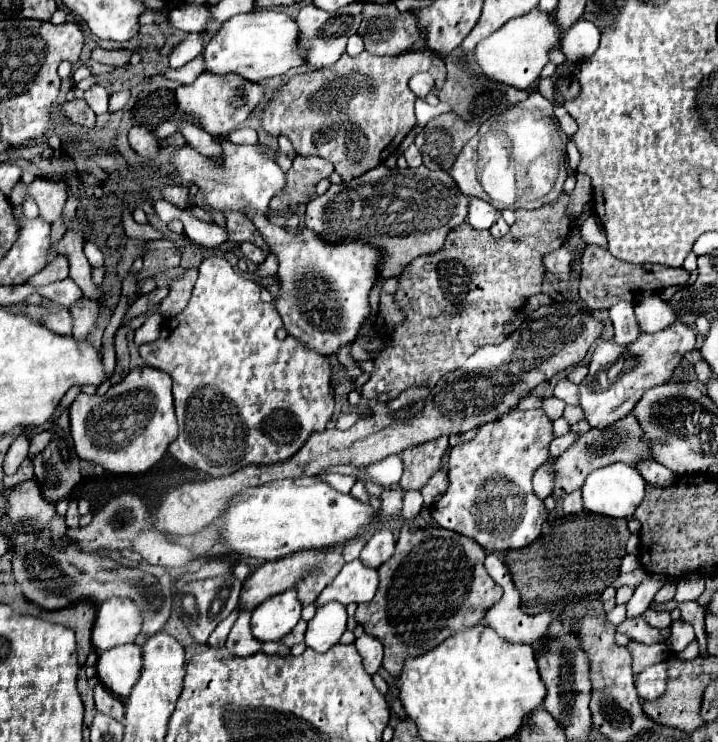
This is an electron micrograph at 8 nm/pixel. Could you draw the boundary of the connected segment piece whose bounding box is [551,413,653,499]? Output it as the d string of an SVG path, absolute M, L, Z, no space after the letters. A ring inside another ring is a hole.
M629 413L623 419L615 421L607 429L589 429L587 433L581 433L577 437L577 443L573 443L573 447L569 447L565 453L561 453L551 463L551 471L555 475L553 497L555 499L563 499L571 491L581 489L583 487L583 481L585 481L585 477L589 473L593 473L595 469L601 469L605 465L617 463L617 461L627 463L627 465L633 465L633 467L637 467L641 461L653 461L651 443L643 439L641 425L637 423L637 417L633 413Z

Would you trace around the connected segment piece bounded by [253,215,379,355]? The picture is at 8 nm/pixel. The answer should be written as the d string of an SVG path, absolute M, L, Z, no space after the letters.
M257 215L253 223L279 259L281 293L275 303L287 331L323 355L355 341L359 327L369 317L369 291L377 281L379 251L359 241L329 245L309 229L289 235L283 227L271 225L265 215Z

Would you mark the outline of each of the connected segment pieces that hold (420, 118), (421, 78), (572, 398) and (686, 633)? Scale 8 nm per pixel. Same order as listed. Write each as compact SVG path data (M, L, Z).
M417 99L417 103L415 103L415 115L417 115L417 127L422 127L427 123L427 121L431 121L433 117L437 117L439 113L445 113L445 111L449 111L449 107L447 105L443 105L443 103L439 103L437 107L431 107L431 105L427 105L423 99Z
M417 73L409 79L409 89L417 95L417 97L425 97L429 95L429 91L435 87L435 81L429 73Z
M561 379L555 385L555 397L565 401L567 405L577 405L577 385L569 385L567 379Z
M677 619L677 621L671 623L671 637L669 637L669 647L671 647L671 651L675 651L675 653L683 651L693 639L695 639L693 627L691 627L687 621Z

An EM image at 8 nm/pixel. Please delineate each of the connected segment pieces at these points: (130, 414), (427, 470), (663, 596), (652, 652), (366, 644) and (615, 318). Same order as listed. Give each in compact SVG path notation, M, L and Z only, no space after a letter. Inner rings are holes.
M153 367L131 369L129 375L113 385L105 395L81 393L71 405L71 437L75 451L81 459L103 465L111 473L143 473L151 469L167 451L169 443L177 437L177 419L173 415L171 377Z
M441 436L437 440L408 448L401 453L405 471L399 481L403 491L419 491L427 481L439 471L442 456L448 449L449 437Z
M667 581L663 587L656 593L655 597L653 598L653 602L658 603L666 603L675 595L677 588L677 583L674 581Z
M629 641L627 643L627 649L631 651L633 671L635 673L643 671L645 667L649 667L653 663L665 661L667 655L669 655L667 645L645 645L645 643L639 643L639 641Z
M363 635L363 637L359 637L355 641L355 647L357 647L357 651L359 651L361 659L363 659L365 671L369 675L377 673L377 669L381 665L381 659L383 659L383 645L377 639L373 639L371 635Z
M619 301L615 303L611 309L609 309L609 317L613 321L613 327L615 327L615 341L619 345L627 345L631 341L635 341L635 337L641 333L639 331L639 325L635 321L635 315L633 315L633 303L629 301Z

